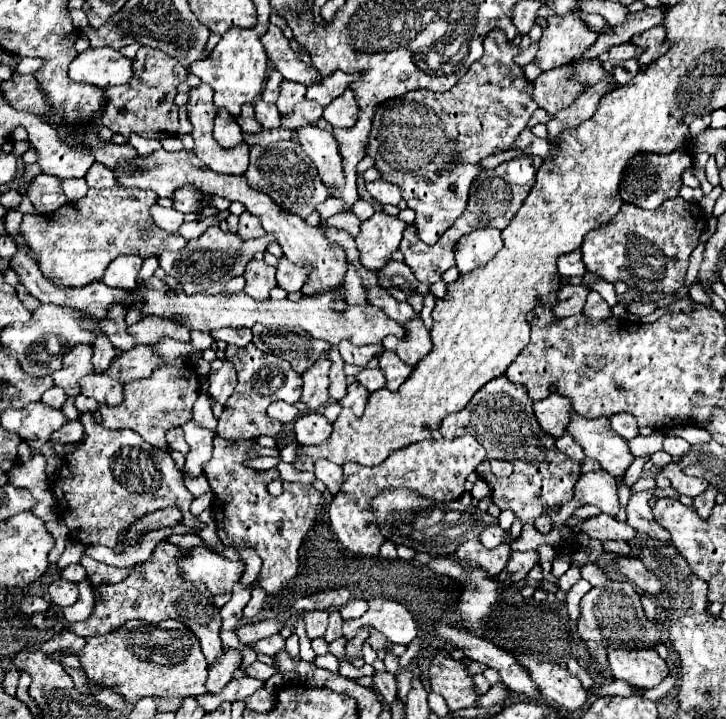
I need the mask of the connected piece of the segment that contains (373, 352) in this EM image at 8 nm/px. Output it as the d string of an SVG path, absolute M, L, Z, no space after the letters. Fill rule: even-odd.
M344 339L340 345L338 345L338 351L342 355L342 359L346 363L352 363L352 365L360 365L364 367L372 357L376 357L380 351L384 351L384 347L378 343L378 345L354 345L352 341Z

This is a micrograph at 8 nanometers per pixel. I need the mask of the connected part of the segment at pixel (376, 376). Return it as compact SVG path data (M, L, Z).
M364 367L364 369L360 371L360 383L362 383L368 391L376 391L376 389L384 387L384 375L382 375L382 371L380 371L378 367L376 367L376 369Z

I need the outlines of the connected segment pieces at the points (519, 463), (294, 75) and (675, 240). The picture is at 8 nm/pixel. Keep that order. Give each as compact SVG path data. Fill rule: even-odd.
M504 375L488 381L470 403L456 413L444 417L442 435L470 433L486 449L486 459L476 473L492 487L492 501L500 509L512 509L522 523L536 523L544 509L556 509L572 499L574 485L580 479L580 463L564 457L552 443L552 437L542 431L532 411L532 399L524 387L510 383ZM490 459L506 459L514 465L510 477L496 477L490 471Z
M270 23L267 32L260 40L268 54L268 59L286 79L304 85L316 83L318 71L296 57L296 53L290 47L290 41L284 37L281 28Z
M682 197L668 199L654 211L646 211L640 207L634 207L632 203L624 203L620 211L616 213L616 219L612 219L608 227L600 227L600 231L590 231L584 237L584 243L580 247L582 261L588 267L588 271L598 273L610 283L624 281L628 287L638 289L640 293L676 293L684 285L688 257L698 245L698 237L702 235L704 225L706 225L706 215L702 213L700 205L688 203Z

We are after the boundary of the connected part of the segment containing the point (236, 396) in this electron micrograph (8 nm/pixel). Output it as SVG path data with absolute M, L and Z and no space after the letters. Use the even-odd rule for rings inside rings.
M248 343L246 347L228 345L224 351L224 357L234 365L234 369L238 373L238 385L224 405L224 411L218 419L216 435L224 437L224 439L256 439L260 435L282 433L284 425L276 419L270 419L266 413L266 407L276 399L282 399L288 403L300 401L302 375L298 375L286 359L264 353L264 351L256 349L254 343Z

